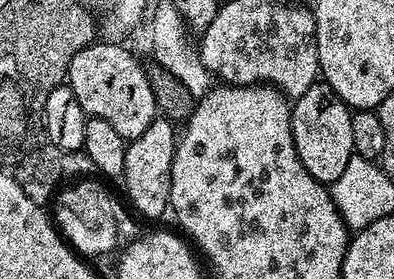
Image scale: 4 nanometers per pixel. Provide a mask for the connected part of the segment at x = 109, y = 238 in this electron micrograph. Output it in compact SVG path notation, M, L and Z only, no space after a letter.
M75 179L58 188L52 200L52 219L58 232L79 256L90 262L95 262L109 252L117 253L140 232L137 224L139 221L132 215L131 209L120 196L118 201L117 194L108 185L96 179Z

